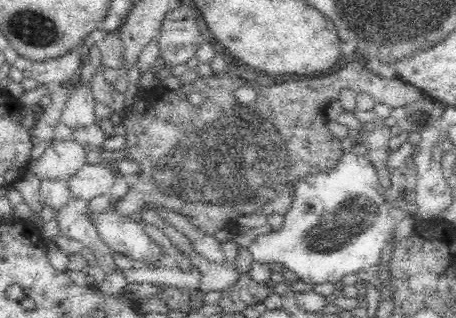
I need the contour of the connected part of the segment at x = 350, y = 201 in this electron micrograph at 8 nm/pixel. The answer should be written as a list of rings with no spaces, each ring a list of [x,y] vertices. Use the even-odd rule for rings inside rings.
[[[350,151],[344,152],[344,154],[340,157],[337,165],[326,172],[317,172],[317,173],[310,173],[306,175],[303,179],[300,179],[297,182],[297,185],[294,189],[294,200],[290,210],[286,212],[284,215],[284,219],[282,215],[278,215],[281,218],[271,218],[271,216],[275,215],[268,215],[266,216],[266,223],[269,225],[280,225],[280,229],[275,232],[270,232],[268,234],[260,234],[258,235],[249,245],[248,250],[251,253],[251,257],[253,258],[252,261],[258,261],[259,263],[281,263],[284,268],[291,270],[293,273],[297,274],[299,280],[302,280],[304,283],[307,284],[336,284],[338,281],[343,280],[345,276],[351,274],[357,274],[363,269],[367,269],[367,267],[373,267],[380,263],[381,255],[383,255],[383,250],[387,246],[388,238],[390,232],[393,230],[393,227],[399,223],[403,218],[407,217],[407,213],[402,210],[401,208],[397,208],[394,206],[393,202],[384,201],[383,197],[383,190],[380,185],[380,179],[377,173],[377,168],[369,161],[368,157],[365,156],[357,156]]]

